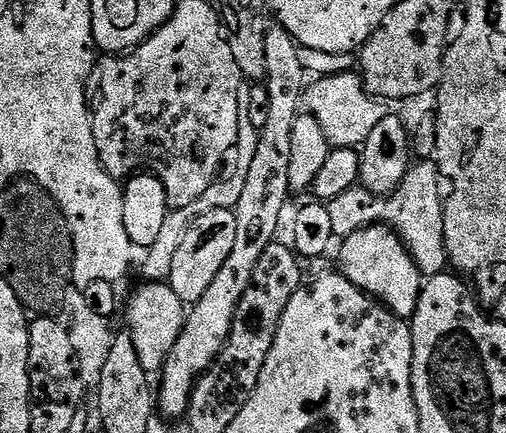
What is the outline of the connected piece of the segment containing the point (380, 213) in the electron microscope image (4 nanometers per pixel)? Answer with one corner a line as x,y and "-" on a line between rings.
420,159
412,163
404,176
403,183
390,195
382,195
364,186
345,190
327,204
329,218
333,218
336,237
352,236
357,230
373,224
394,226
411,249
421,272
428,277
436,276
448,267
445,244
445,181
439,175
439,165
434,159

